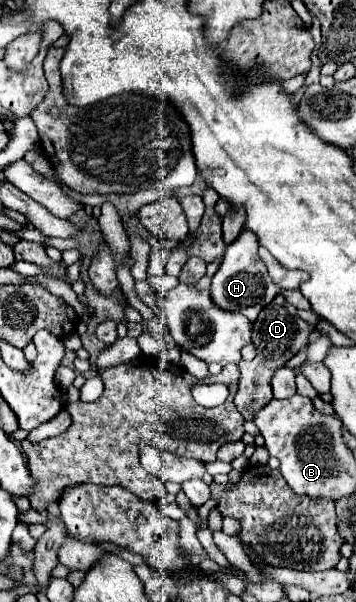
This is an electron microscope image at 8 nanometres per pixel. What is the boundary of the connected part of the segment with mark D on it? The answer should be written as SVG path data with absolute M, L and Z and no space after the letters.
M277 294L277 298L261 310L261 314L253 324L253 334L251 334L251 342L255 346L257 356L251 362L245 360L239 362L241 378L239 378L239 390L235 394L235 406L245 420L253 420L253 414L273 400L271 378L275 370L285 366L297 352L307 350L307 346L311 344L311 334L313 334L313 326L303 322L297 316L297 308L285 302L281 294Z

